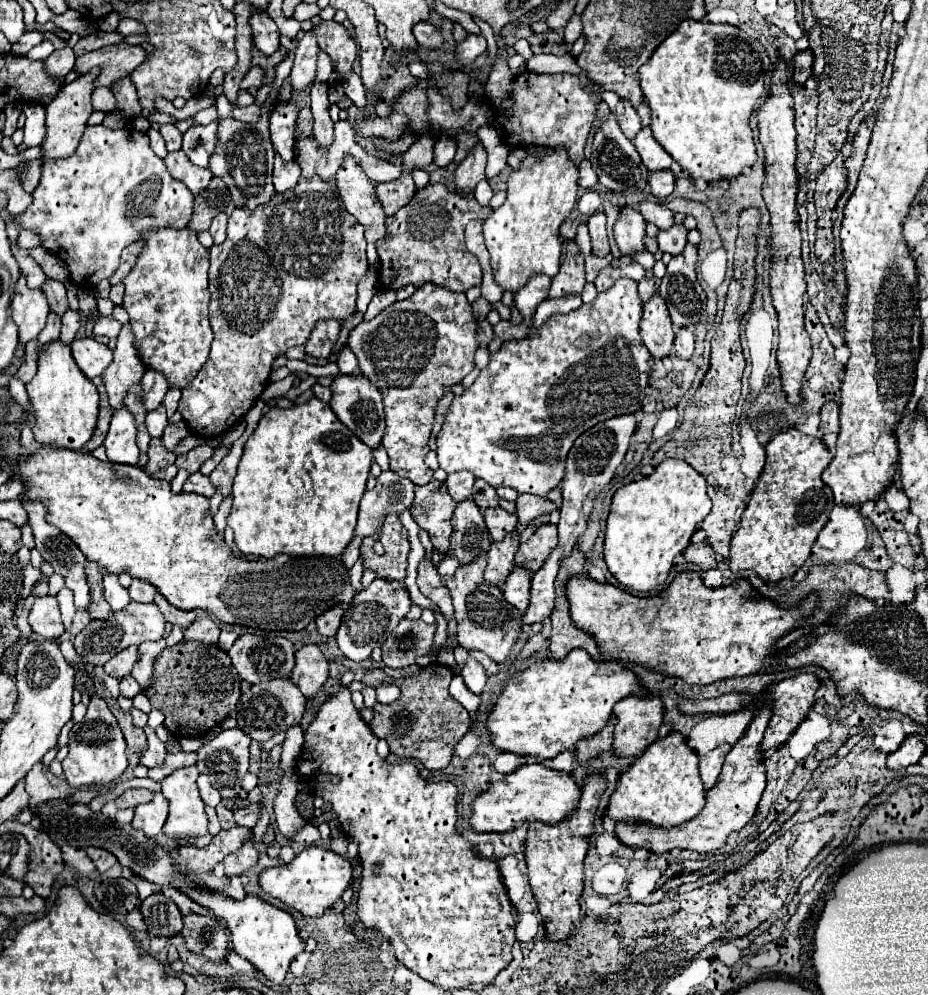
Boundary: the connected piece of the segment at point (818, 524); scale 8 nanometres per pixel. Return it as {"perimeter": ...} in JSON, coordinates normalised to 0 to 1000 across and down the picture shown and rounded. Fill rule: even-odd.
{"perimeter":[[[851,429],[825,447],[825,467],[804,508],[793,538],[787,544],[787,574],[810,572],[823,584],[841,584],[858,578],[873,560],[875,548],[899,510],[899,497],[884,481],[897,463],[886,441]]]}

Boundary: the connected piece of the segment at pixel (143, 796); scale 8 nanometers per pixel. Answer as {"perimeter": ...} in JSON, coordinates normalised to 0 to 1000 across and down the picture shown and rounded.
{"perimeter":[[[140,793],[140,795],[134,795],[129,801],[125,801],[125,809],[127,813],[140,813],[140,811],[144,813],[153,807],[159,807],[164,801],[166,797],[159,793]]]}

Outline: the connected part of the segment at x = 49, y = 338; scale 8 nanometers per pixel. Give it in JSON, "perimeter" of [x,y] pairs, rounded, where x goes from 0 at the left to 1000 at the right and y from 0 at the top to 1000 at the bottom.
{"perimeter":[[[54,313],[52,323],[50,323],[50,329],[41,337],[41,355],[45,355],[52,345],[56,345],[56,343],[60,343],[65,339],[65,327],[67,327],[65,319]]]}

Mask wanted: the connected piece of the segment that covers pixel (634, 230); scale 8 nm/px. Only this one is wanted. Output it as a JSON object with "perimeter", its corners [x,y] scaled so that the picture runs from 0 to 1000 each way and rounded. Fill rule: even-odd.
{"perimeter":[[[675,206],[668,212],[666,222],[662,224],[662,240],[664,240],[666,248],[668,248],[670,264],[681,264],[685,254],[696,252],[694,238],[696,238],[694,218],[685,210]]]}

